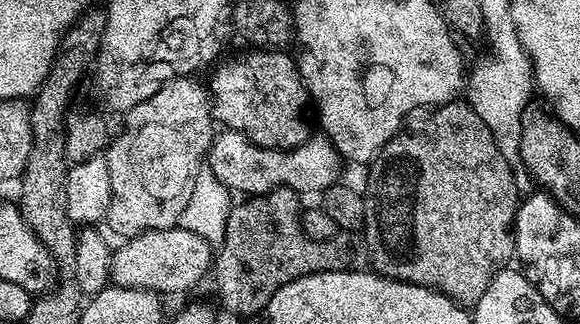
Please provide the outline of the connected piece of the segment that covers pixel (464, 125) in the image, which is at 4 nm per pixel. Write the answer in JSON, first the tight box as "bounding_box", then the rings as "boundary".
{"bounding_box":[364,101,519,305],"boundary":[[[465,101],[442,103],[432,109],[418,109],[409,116],[407,122],[398,131],[397,136],[381,150],[381,154],[371,164],[373,172],[369,175],[369,191],[367,190],[367,206],[365,208],[365,235],[364,250],[369,252],[369,263],[372,270],[378,275],[384,275],[386,279],[394,279],[400,283],[410,283],[426,287],[428,291],[437,291],[445,295],[455,303],[462,305],[476,305],[479,297],[487,293],[491,281],[496,279],[499,272],[510,266],[515,255],[513,245],[513,221],[517,217],[519,206],[519,192],[517,182],[513,176],[511,165],[503,161],[503,153],[493,144],[491,129],[479,121],[479,113],[475,113]]]}

